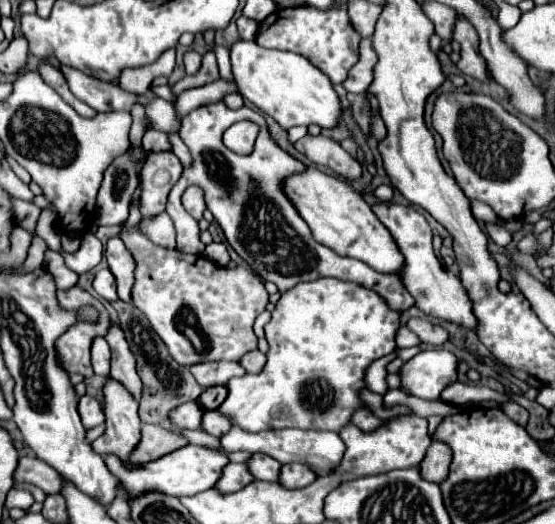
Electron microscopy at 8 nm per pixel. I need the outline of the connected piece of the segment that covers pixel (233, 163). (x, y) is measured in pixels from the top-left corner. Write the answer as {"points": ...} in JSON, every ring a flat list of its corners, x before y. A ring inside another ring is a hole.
{"points":[[223,101,203,105,183,117,179,135,193,155,193,165,183,171,181,179,171,189,167,201,167,213,175,223,179,251,187,251,187,253,203,251,203,243,199,239,191,239,197,237,199,233,197,221,191,219,191,215,187,215,181,205,181,195,187,189,187,185,197,185,205,191,207,209,221,225,225,239,235,249,235,253,245,263,249,263,251,269,257,271,259,277,263,277,263,281,273,281,281,293,295,287,301,281,335,277,341,281,355,281,367,289,377,291,387,301,387,305,395,311,407,311,411,307,411,293,403,287,399,275,377,273,375,269,367,267,363,261,341,257,313,239,311,229,305,225,305,221,299,217,295,207,287,201,287,197,281,191,281,181,291,173,303,171,305,165,277,145,261,113,249,107,241,107,233,111],[241,119,255,121,261,129,255,141,255,149,249,155,237,155,221,143,225,129,229,129,233,123]]}

